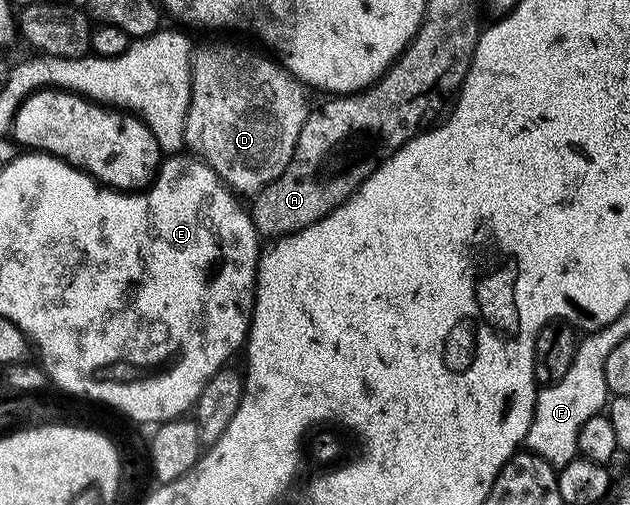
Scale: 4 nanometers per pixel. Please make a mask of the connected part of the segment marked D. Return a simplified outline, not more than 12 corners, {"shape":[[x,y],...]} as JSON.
{"shape":[[242,43],[190,61],[191,156],[231,191],[284,173],[307,88]]}

